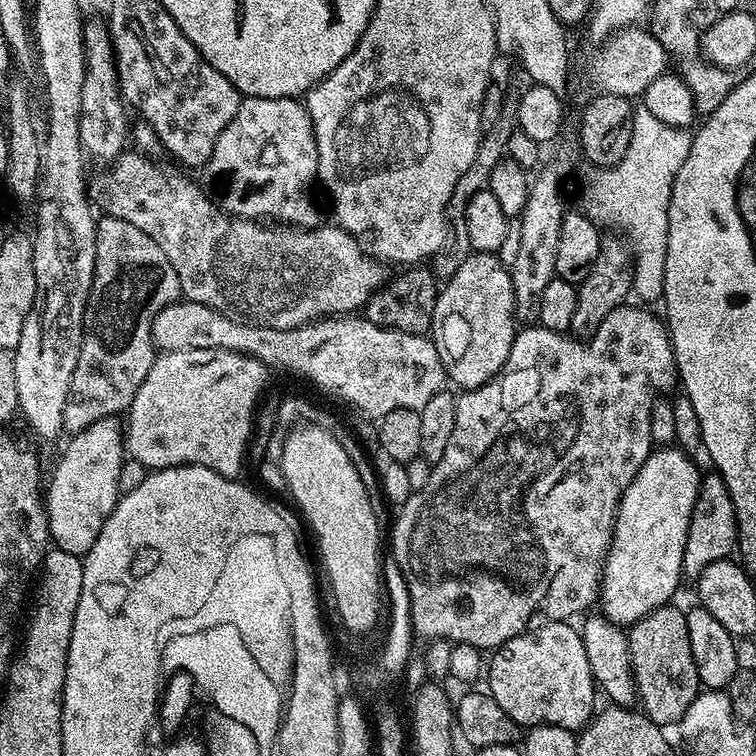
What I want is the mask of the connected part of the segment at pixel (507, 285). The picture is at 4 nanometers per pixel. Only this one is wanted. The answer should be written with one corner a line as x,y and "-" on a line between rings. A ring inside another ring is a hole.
473,251
462,262
458,272
446,280
436,298
430,339
432,345
438,350
438,358
444,367
445,377
451,383
453,380
460,390
480,388
500,375
504,363
508,361
512,340
518,331
512,273
505,265
504,268
500,265
500,258
499,255
490,252

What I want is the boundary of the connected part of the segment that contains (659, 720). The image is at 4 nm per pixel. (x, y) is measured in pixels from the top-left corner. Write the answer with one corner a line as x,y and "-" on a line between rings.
672,607
655,608
627,629
639,707
644,715
661,726
676,726
702,691
698,666
694,666
694,650
690,650
688,617
683,607

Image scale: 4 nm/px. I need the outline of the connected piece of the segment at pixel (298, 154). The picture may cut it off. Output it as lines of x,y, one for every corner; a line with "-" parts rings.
241,99
234,118
214,142
206,171
220,187
218,203
230,216
255,221
273,216
273,221
288,226
317,223
311,192
312,180
314,184
317,179
316,135
308,109
299,99

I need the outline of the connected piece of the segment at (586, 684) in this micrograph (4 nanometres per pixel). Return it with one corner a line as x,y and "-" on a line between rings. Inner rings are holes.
551,622
545,628
529,630
522,636
515,636
506,641
500,648
495,649
491,653
490,659
486,664
486,680
488,678
487,691
498,702
498,706
502,706
502,710
506,710
506,714
510,714
510,718
514,718
514,722
521,726
535,726
537,724
553,724
554,726
562,726
563,728
571,728
573,730
583,729
584,725
592,719
594,709
597,707
596,696
598,697
598,689
595,680
592,679
592,671
590,670
590,658
586,658
586,646
584,645
584,637
579,631
576,632
568,622

